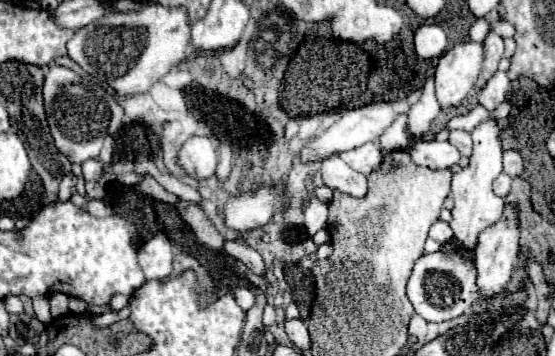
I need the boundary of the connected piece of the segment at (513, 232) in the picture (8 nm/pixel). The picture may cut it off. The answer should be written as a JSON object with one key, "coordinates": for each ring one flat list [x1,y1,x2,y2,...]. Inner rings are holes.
{"coordinates":[[506,206,502,218,488,226,480,234,480,244,476,248,476,268,478,268,478,284,480,284,480,304,484,306,486,300,494,294,504,292,504,288,515,290,517,283,512,279,512,268,514,260,520,250,520,214,516,206],[516,284,516,285,515,285]]}

